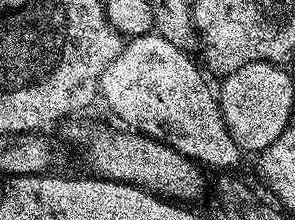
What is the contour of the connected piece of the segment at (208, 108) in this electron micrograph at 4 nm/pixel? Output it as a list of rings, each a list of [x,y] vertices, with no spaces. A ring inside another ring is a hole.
[[[155,31],[145,36],[132,37],[122,46],[119,55],[100,76],[98,85],[100,98],[102,102],[107,103],[114,115],[123,121],[121,123],[126,128],[163,142],[164,145],[171,146],[202,166],[213,167],[215,171],[234,170],[243,160],[241,148],[226,129],[220,102],[214,90],[212,93],[207,85],[203,77],[204,72],[189,56],[191,55],[186,50],[175,47]]]

